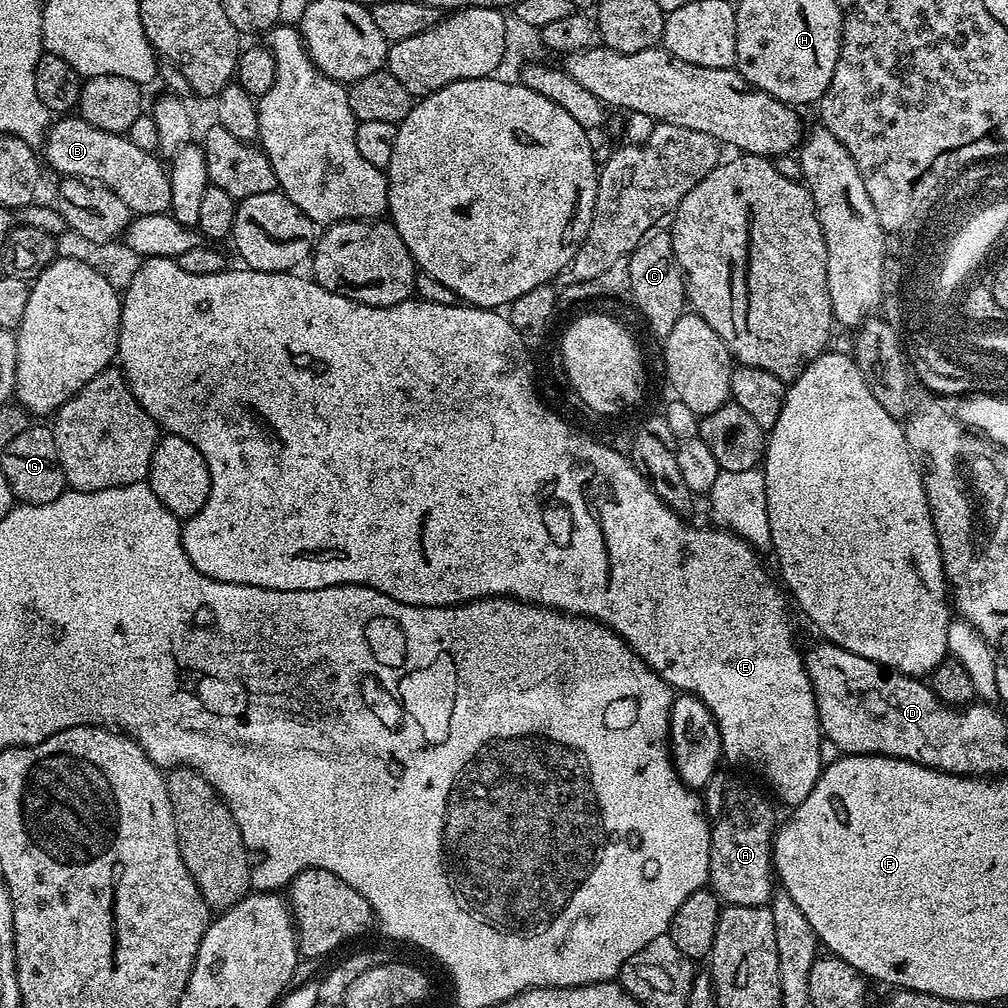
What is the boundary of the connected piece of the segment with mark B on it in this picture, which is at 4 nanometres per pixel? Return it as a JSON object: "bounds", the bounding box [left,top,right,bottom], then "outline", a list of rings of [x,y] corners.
{"bounds":[42,114,170,216],"outline":[[[79,114],[61,115],[49,127],[42,145],[42,156],[47,167],[61,177],[77,177],[110,189],[126,202],[132,214],[145,216],[170,209],[170,182],[165,165],[163,168],[153,153],[138,150],[127,135],[98,130]]]}

